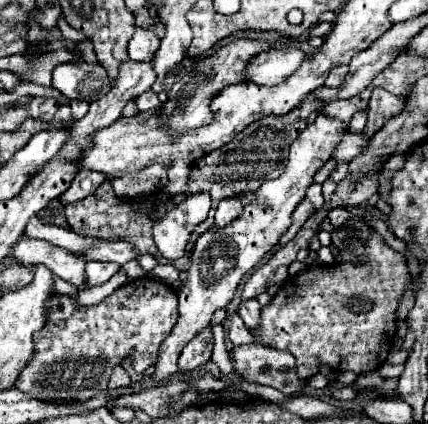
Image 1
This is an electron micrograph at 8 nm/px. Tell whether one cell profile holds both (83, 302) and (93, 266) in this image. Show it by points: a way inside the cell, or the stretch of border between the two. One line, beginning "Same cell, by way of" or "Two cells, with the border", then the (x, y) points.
Two cells, with the border (87, 286), (103, 285), (104, 283), (107, 283), (116, 273), (119, 273), (119, 271)

